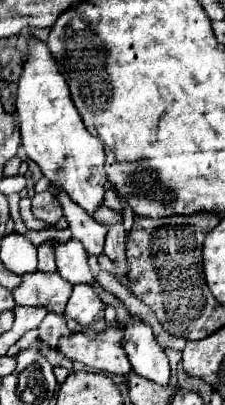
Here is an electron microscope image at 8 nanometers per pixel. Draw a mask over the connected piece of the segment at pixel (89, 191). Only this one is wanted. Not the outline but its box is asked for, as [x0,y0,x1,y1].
[16,37,106,213]

